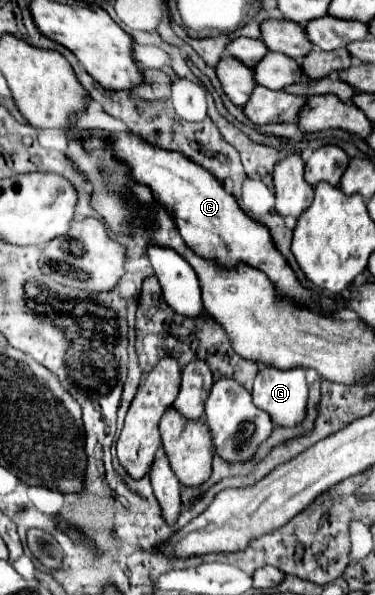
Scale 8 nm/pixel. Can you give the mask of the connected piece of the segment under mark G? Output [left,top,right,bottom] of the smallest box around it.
[252,367,308,427]

